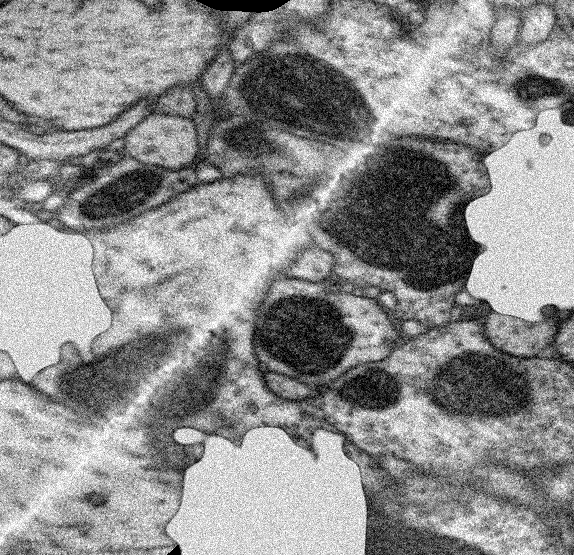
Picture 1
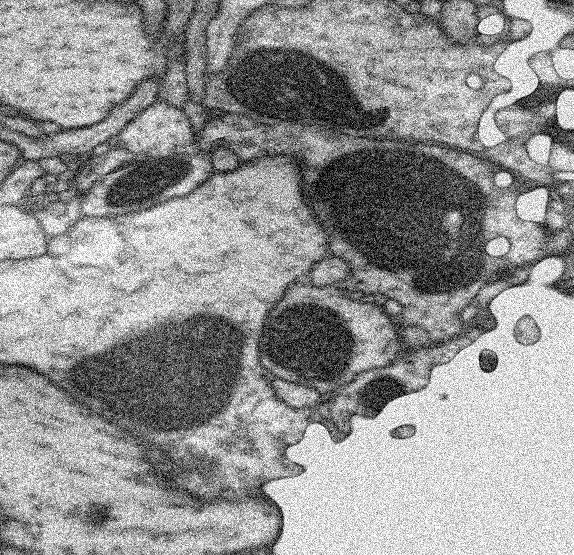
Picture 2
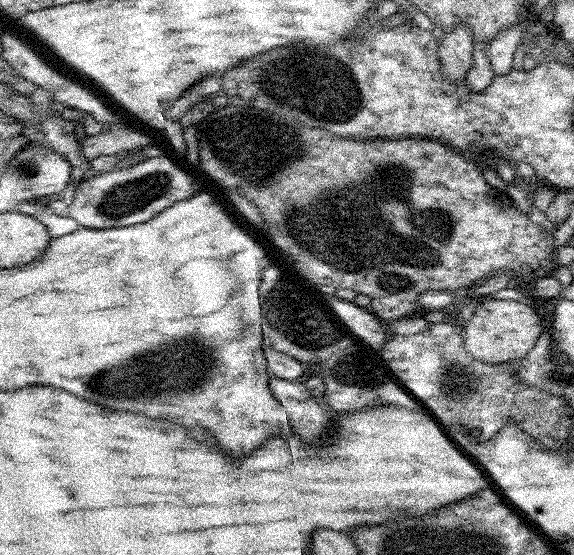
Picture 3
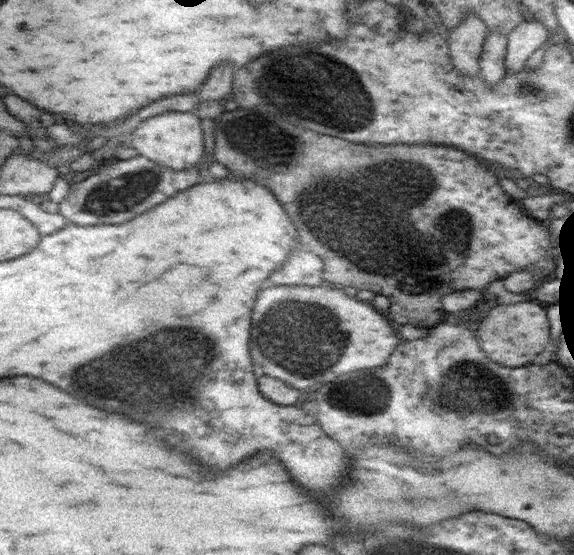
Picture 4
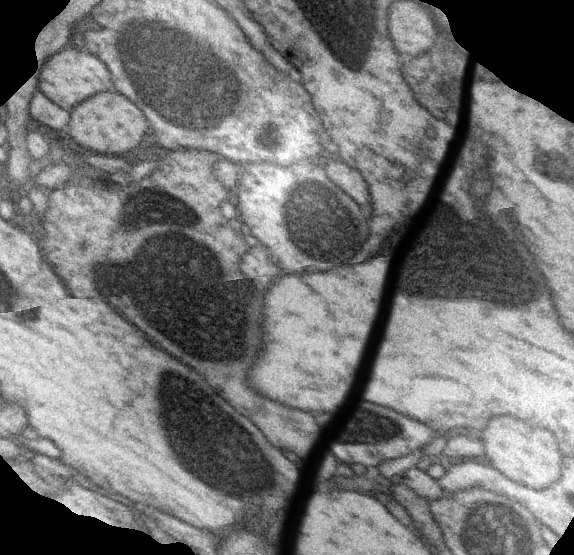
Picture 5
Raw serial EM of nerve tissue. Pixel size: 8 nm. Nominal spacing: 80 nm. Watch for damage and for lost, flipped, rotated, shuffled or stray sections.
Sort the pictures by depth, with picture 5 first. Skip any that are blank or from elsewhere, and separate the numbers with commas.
5, 2, 1, 4, 3

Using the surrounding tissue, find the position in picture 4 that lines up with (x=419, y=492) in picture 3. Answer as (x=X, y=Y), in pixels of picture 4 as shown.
(x=414, y=514)

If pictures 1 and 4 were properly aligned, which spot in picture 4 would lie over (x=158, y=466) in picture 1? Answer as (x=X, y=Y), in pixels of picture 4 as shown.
(x=152, y=473)

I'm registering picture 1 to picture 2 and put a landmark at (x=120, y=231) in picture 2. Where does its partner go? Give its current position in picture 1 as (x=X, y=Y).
(x=102, y=240)

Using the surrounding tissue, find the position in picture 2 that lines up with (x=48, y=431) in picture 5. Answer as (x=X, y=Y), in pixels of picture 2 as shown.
(x=421, y=15)

